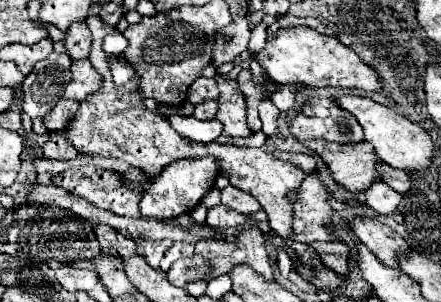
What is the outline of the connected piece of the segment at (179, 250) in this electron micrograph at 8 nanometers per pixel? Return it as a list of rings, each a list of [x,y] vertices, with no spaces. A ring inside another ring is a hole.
[[[175,242],[175,246],[161,260],[161,268],[167,270],[177,258],[183,258],[183,256],[193,256],[193,246],[187,244],[187,242]]]

